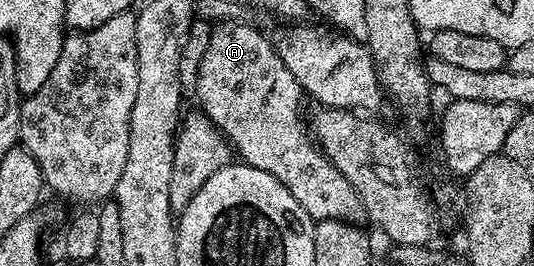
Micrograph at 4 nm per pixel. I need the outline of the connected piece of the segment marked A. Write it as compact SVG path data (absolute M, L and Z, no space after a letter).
M229 20L217 23L213 27L210 47L206 49L206 55L202 57L202 66L198 70L198 86L194 96L195 99L200 99L199 107L210 118L210 122L214 122L216 129L224 134L235 155L251 168L266 170L266 174L278 178L278 182L282 182L282 186L286 186L286 190L294 194L298 206L302 206L302 210L310 214L313 222L359 221L362 209L358 194L312 139L306 116L300 113L300 84L294 78L294 74L286 70L282 58L276 52L275 43L271 39L267 40L258 29L244 23L240 20Z

